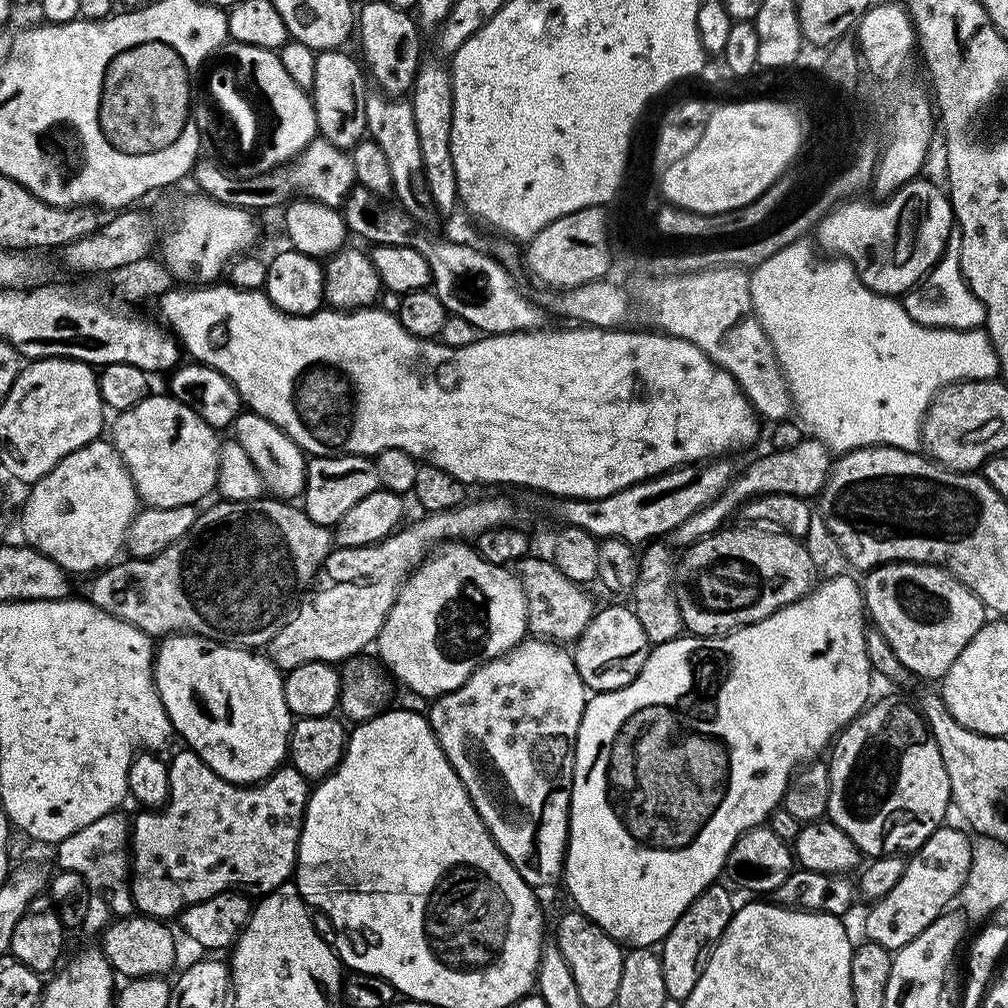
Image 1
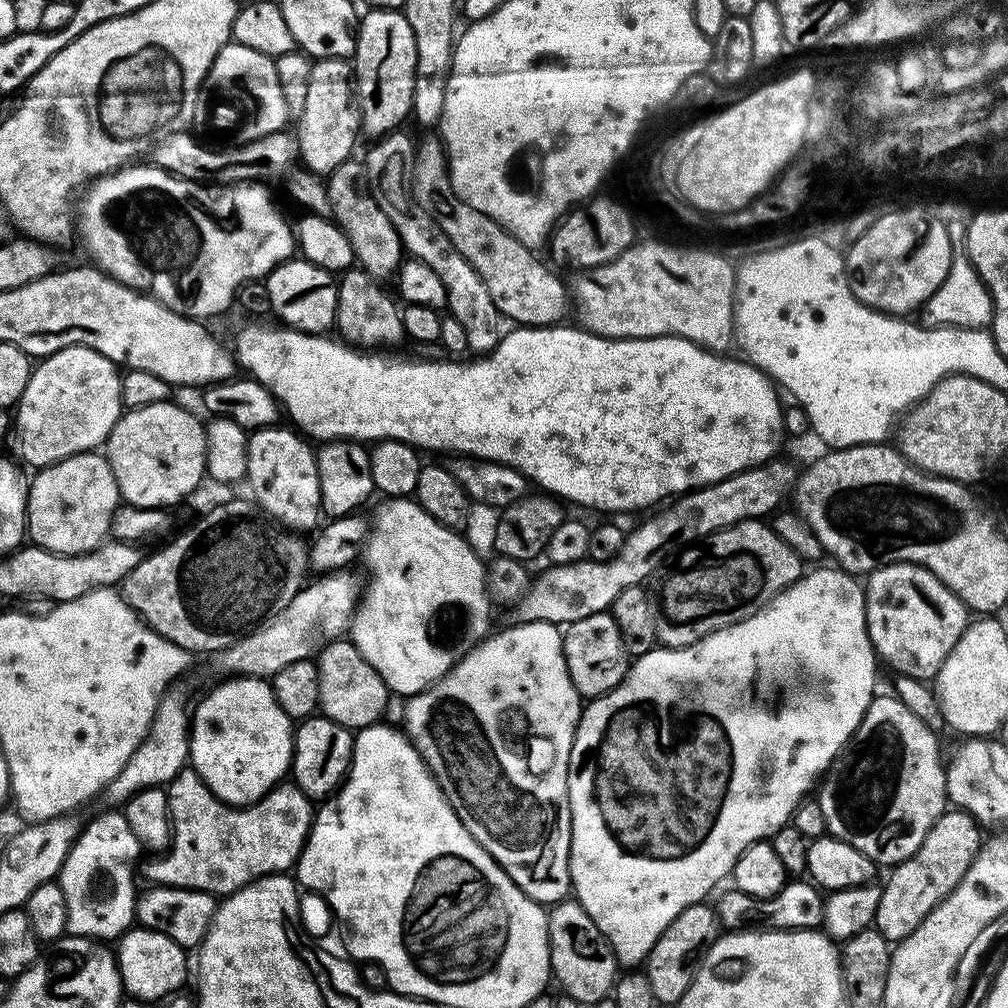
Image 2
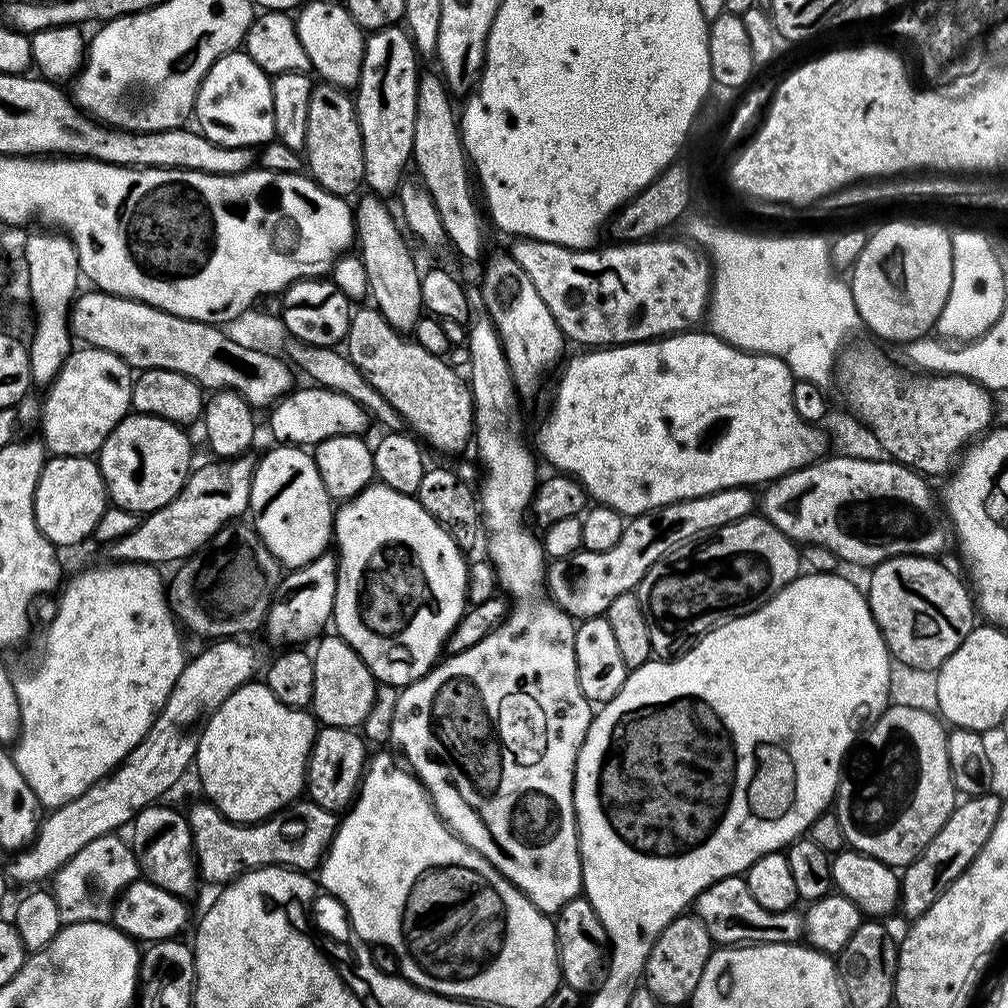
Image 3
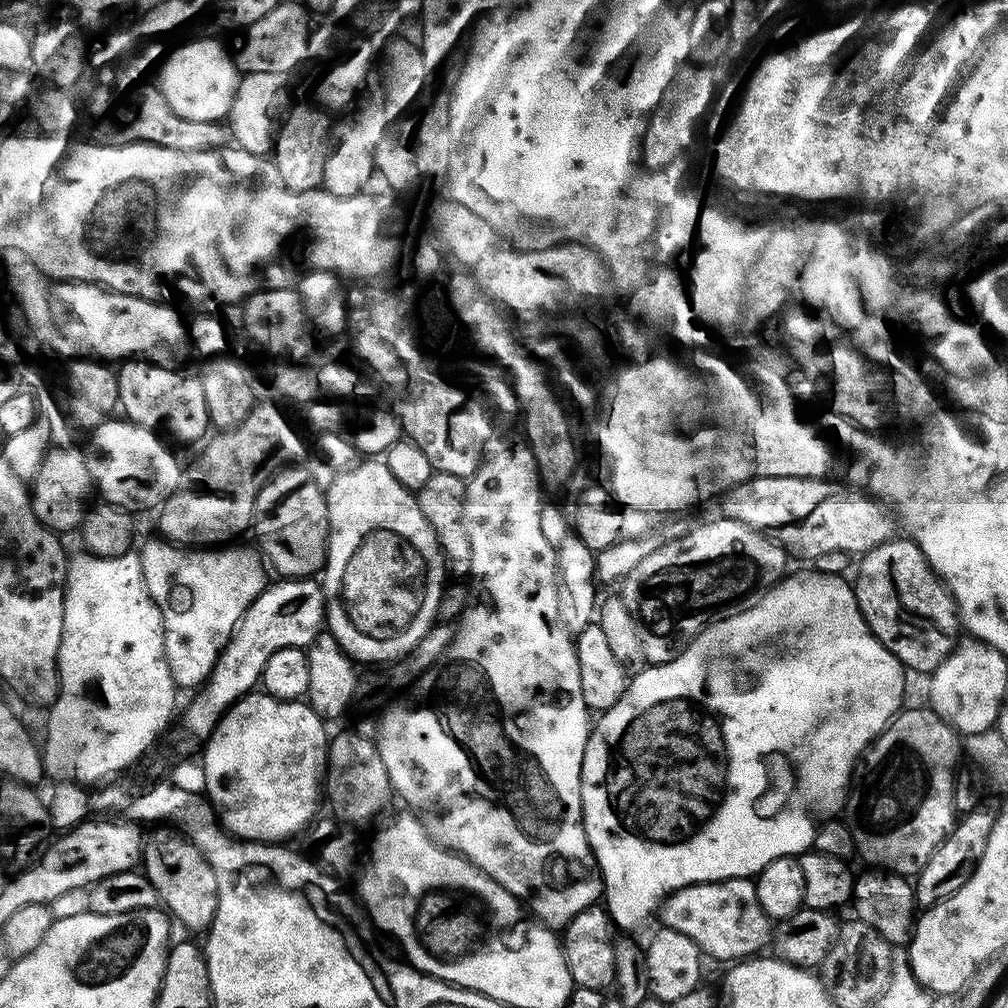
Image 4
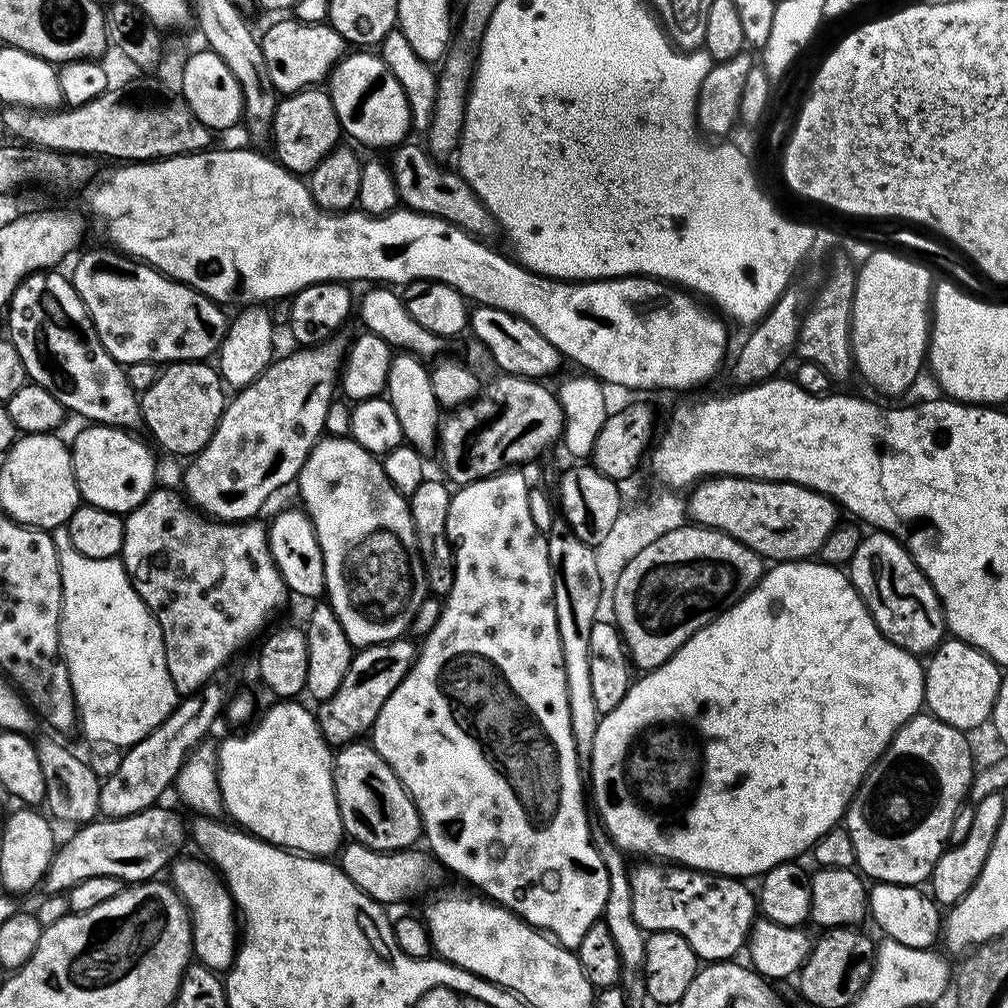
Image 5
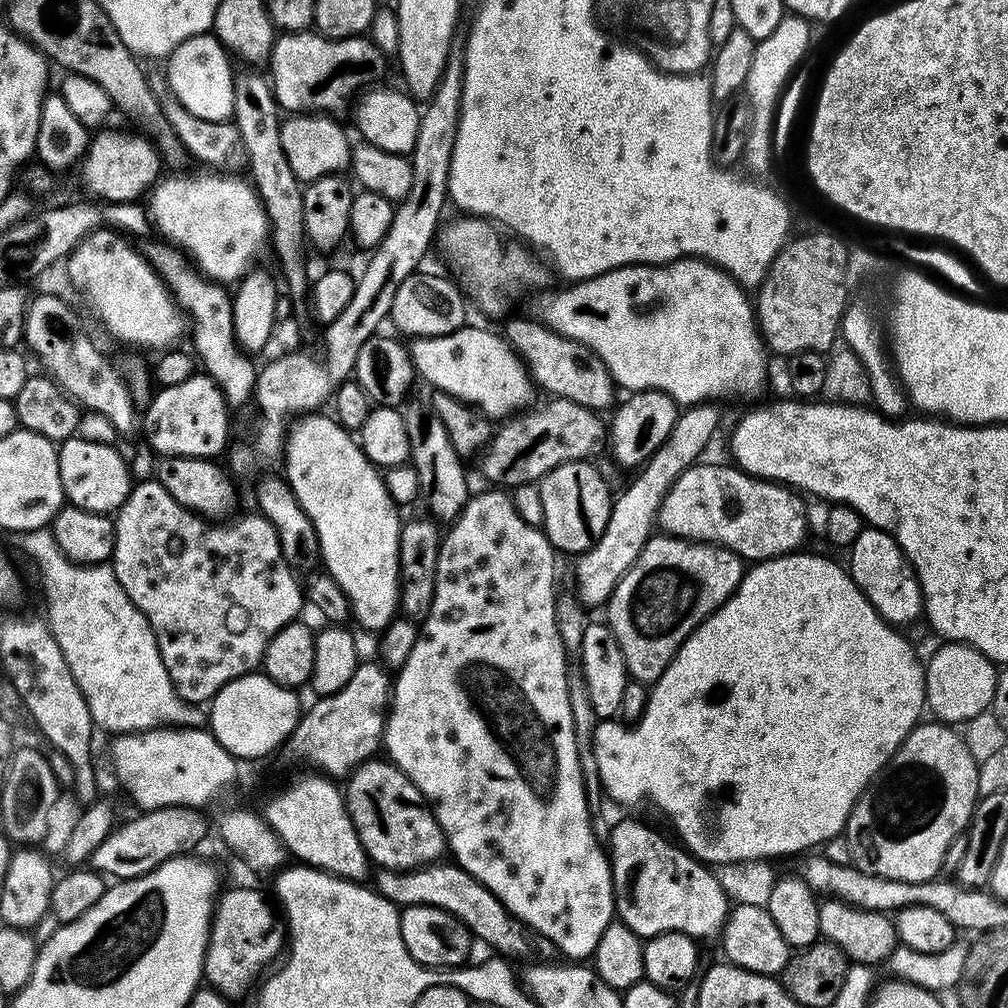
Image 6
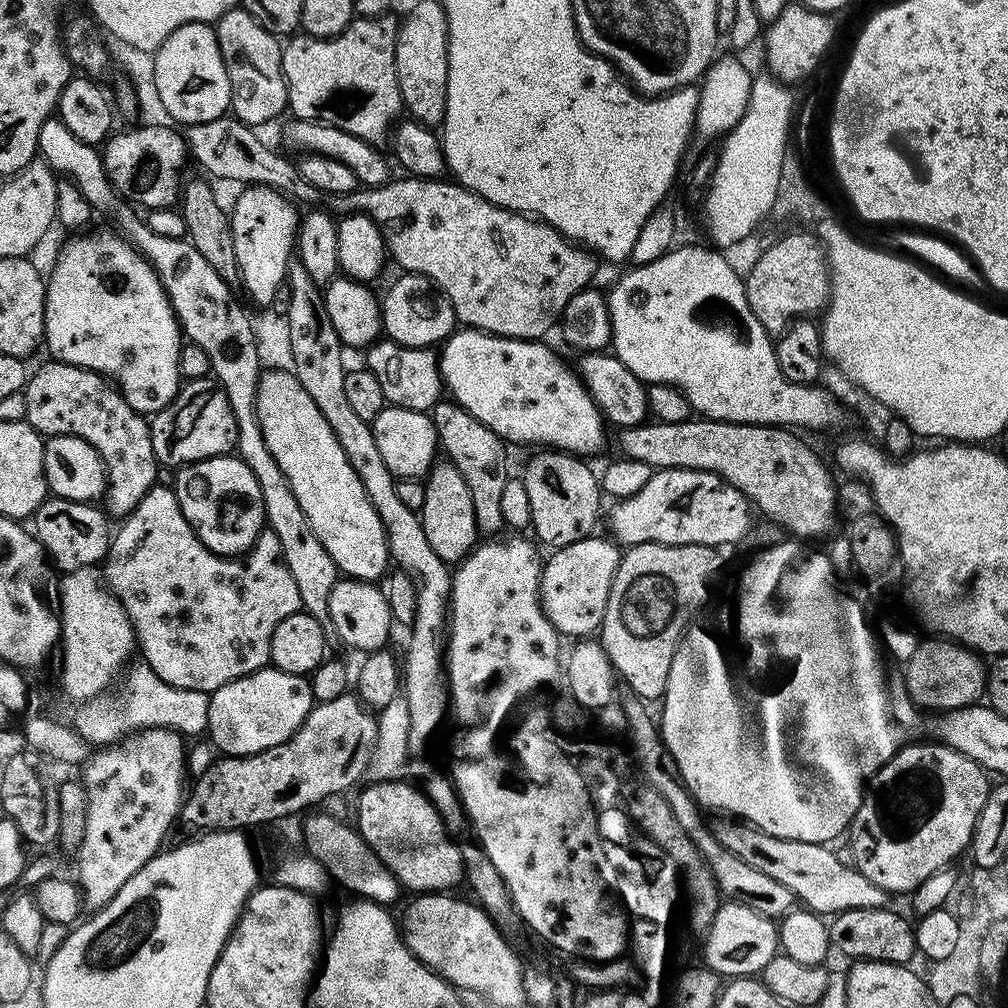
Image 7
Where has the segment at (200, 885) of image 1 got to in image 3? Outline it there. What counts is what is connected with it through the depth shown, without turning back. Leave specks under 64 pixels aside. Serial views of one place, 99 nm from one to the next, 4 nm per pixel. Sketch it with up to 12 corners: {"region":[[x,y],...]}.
{"region":[[301,798],[256,824],[187,809],[201,877],[252,868],[312,874],[337,813]]}

